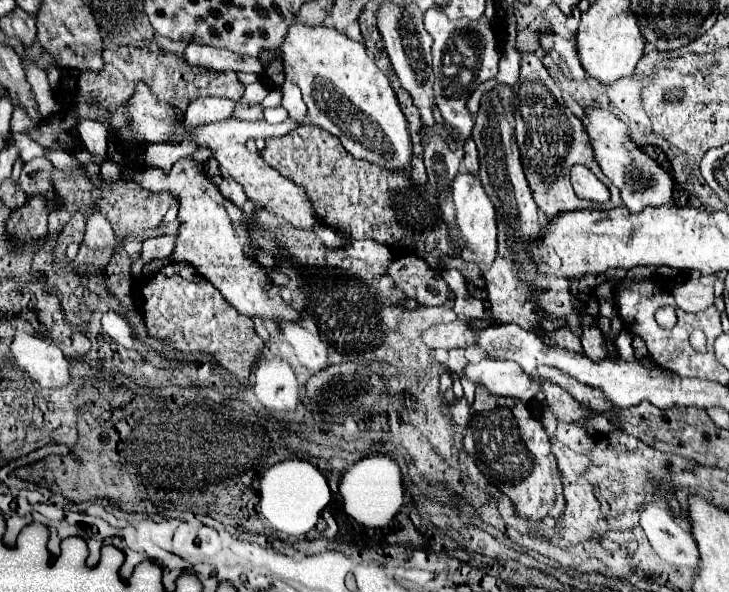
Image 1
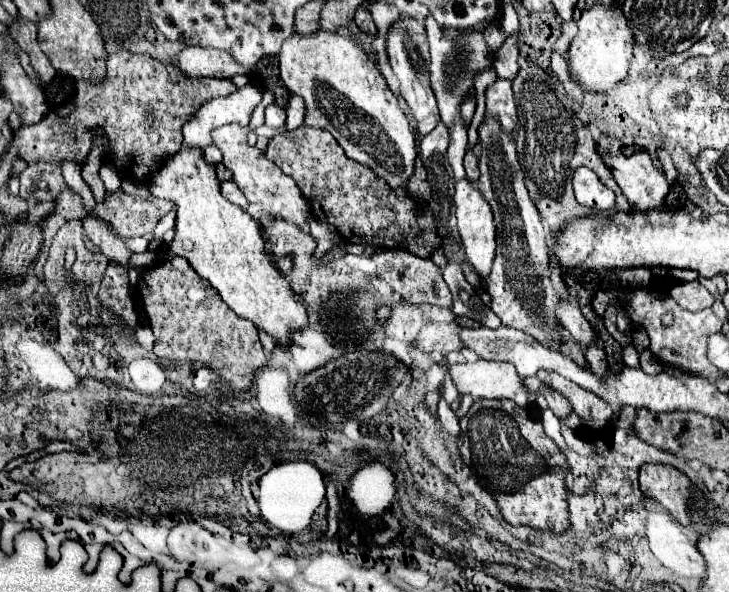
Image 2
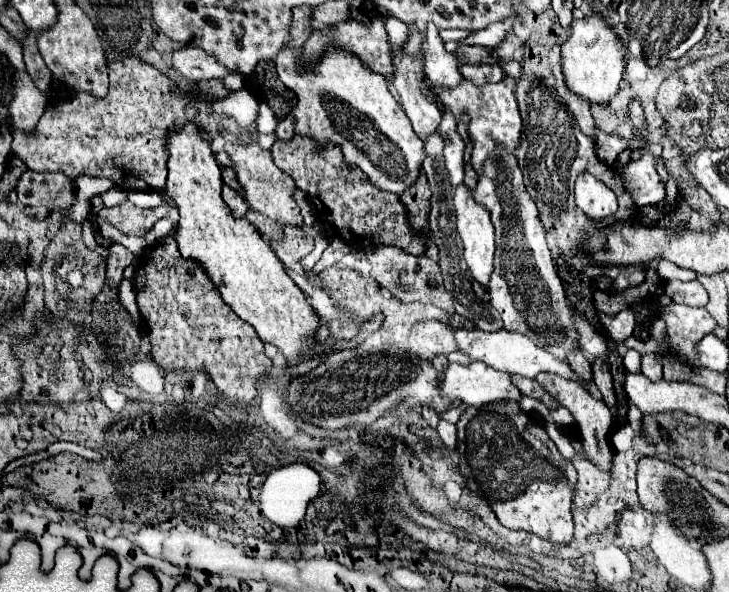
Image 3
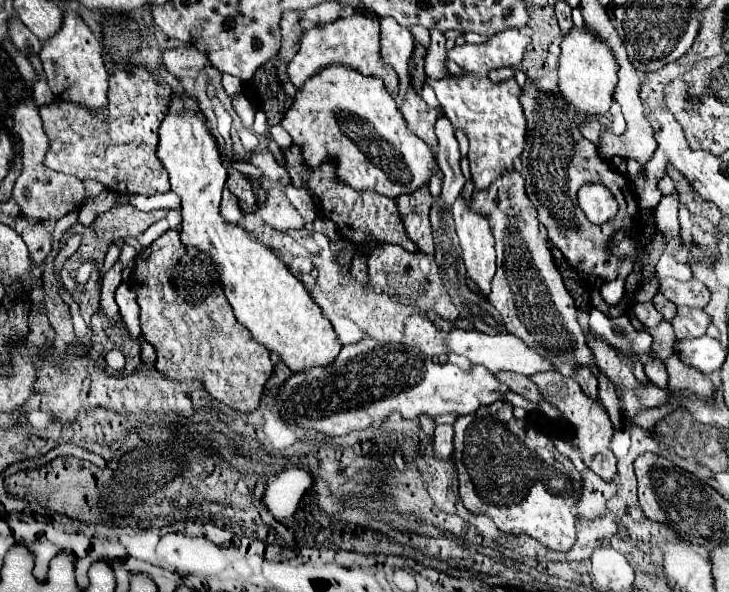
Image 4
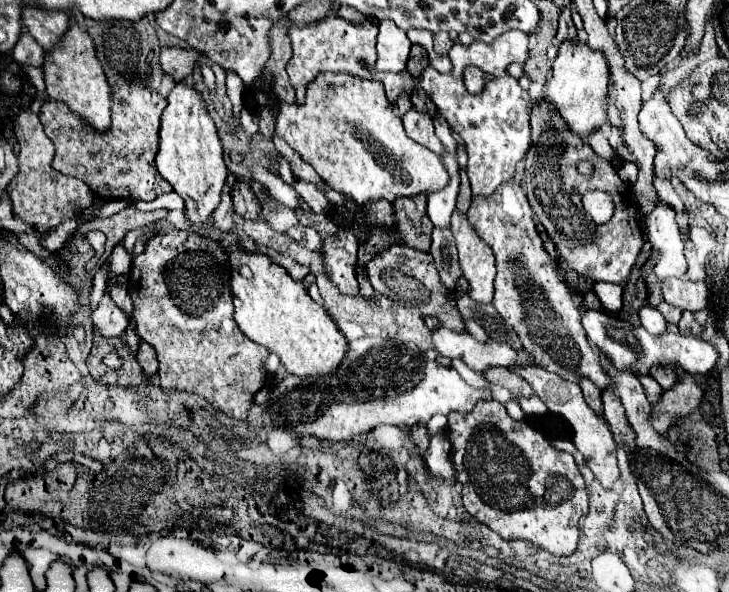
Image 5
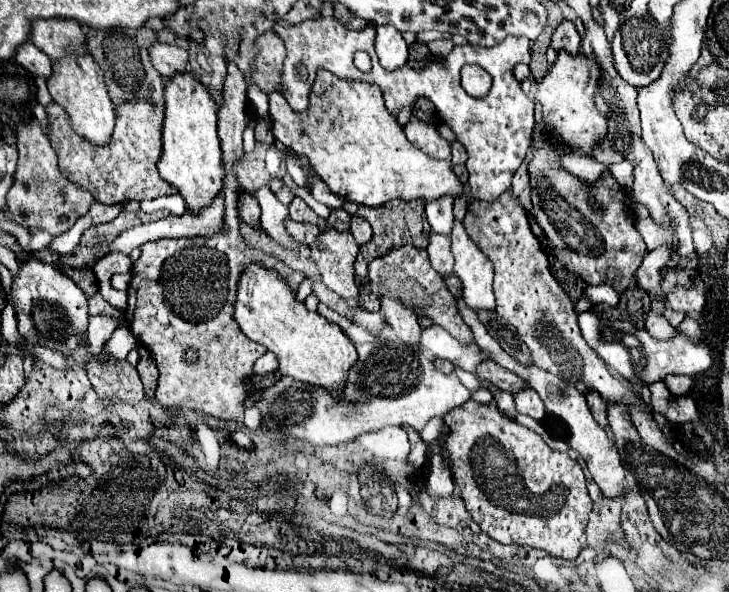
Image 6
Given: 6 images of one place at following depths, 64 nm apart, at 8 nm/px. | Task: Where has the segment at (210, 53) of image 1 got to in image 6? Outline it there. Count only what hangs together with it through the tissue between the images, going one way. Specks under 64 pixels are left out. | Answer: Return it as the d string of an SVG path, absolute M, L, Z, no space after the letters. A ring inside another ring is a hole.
M154 42L148 52L150 52L152 66L166 78L172 78L176 72L184 72L186 70L188 52L184 48L162 44L162 42Z

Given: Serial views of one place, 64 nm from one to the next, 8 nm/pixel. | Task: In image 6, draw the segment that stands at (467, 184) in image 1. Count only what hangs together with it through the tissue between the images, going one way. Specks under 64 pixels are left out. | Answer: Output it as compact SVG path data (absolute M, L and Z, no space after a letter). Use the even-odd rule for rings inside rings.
M460 222L454 224L450 240L450 250L454 254L454 274L462 282L464 302L472 310L496 310L492 292L492 262L476 248Z

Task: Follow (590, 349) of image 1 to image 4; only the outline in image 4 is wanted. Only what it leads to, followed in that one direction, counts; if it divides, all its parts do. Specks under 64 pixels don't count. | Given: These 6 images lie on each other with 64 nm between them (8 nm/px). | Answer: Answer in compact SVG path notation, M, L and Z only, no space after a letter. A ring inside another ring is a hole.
M600 374L598 378L598 396L600 396L600 402L604 404L610 420L612 420L612 426L616 430L622 428L622 412L620 412L620 400L618 400L618 394L616 394L616 388L614 384L608 380L608 376Z

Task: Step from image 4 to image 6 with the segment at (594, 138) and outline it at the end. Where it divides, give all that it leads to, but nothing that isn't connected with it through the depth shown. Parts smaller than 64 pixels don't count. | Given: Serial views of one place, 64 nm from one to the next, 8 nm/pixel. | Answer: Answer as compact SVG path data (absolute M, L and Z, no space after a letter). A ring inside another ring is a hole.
M604 140L604 144L600 146L600 152L596 152L596 160L598 160L598 162L602 162L604 166L610 166L610 164L622 162L624 158L622 158L616 150L612 150L612 146Z

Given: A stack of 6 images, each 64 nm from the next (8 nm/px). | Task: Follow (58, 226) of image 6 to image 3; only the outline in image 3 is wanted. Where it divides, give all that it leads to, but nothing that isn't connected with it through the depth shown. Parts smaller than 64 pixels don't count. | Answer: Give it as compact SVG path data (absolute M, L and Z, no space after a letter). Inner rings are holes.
M16 72L16 96L10 106L12 126L26 134L32 134L38 126L38 120L46 108L44 96L36 90L34 82L26 72ZM26 170L18 184L16 196L26 208L48 208L50 214L60 214L76 202L76 182L60 172Z

